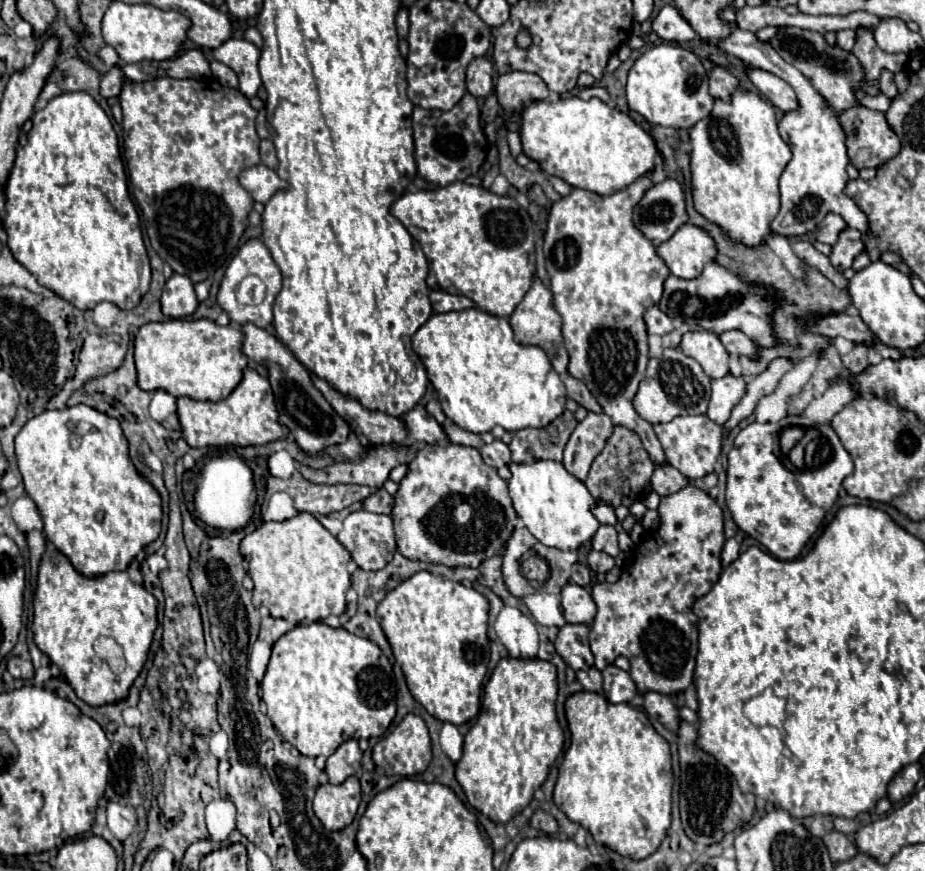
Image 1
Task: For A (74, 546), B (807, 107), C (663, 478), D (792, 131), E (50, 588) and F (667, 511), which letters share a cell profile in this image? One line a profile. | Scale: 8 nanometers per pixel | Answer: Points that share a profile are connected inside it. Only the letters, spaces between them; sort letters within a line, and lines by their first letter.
A
B D
C
E
F

